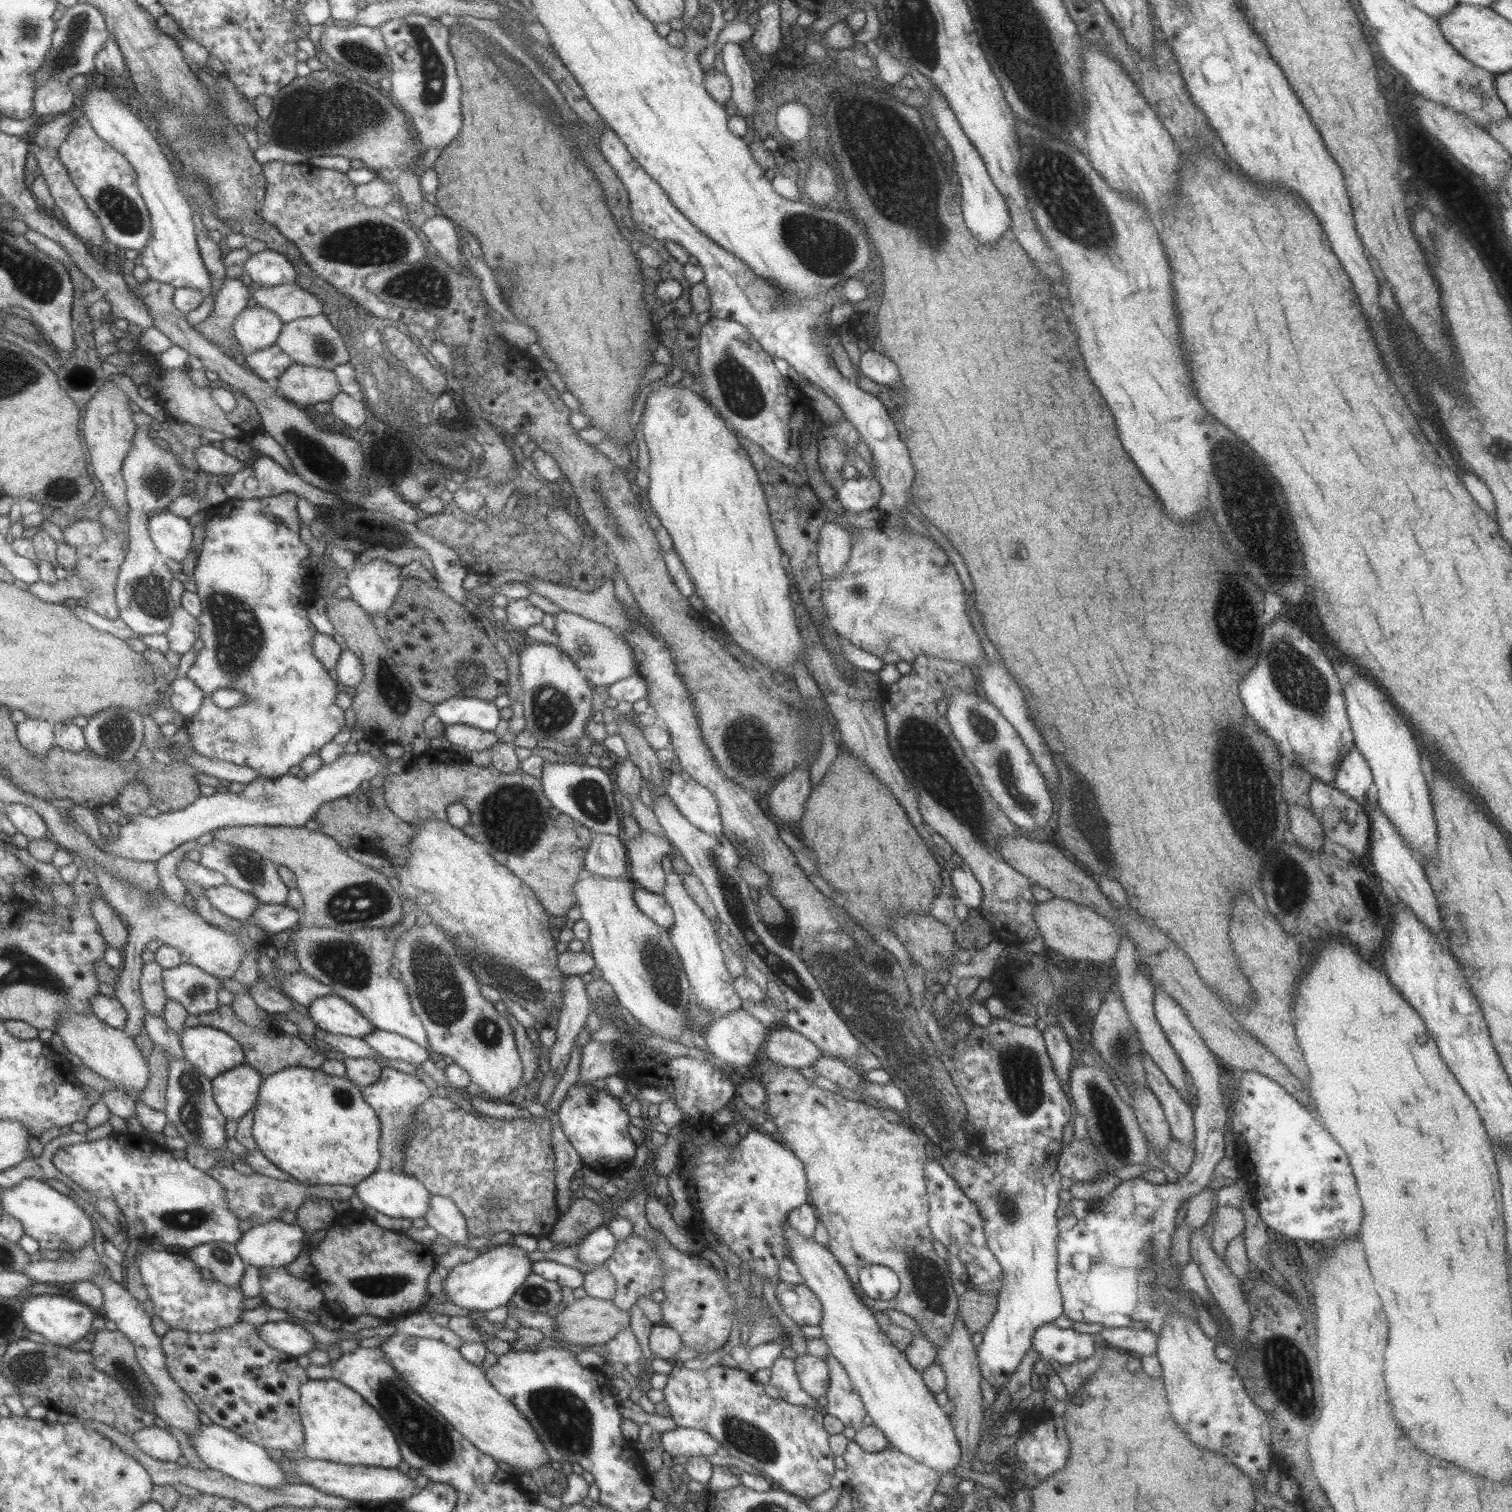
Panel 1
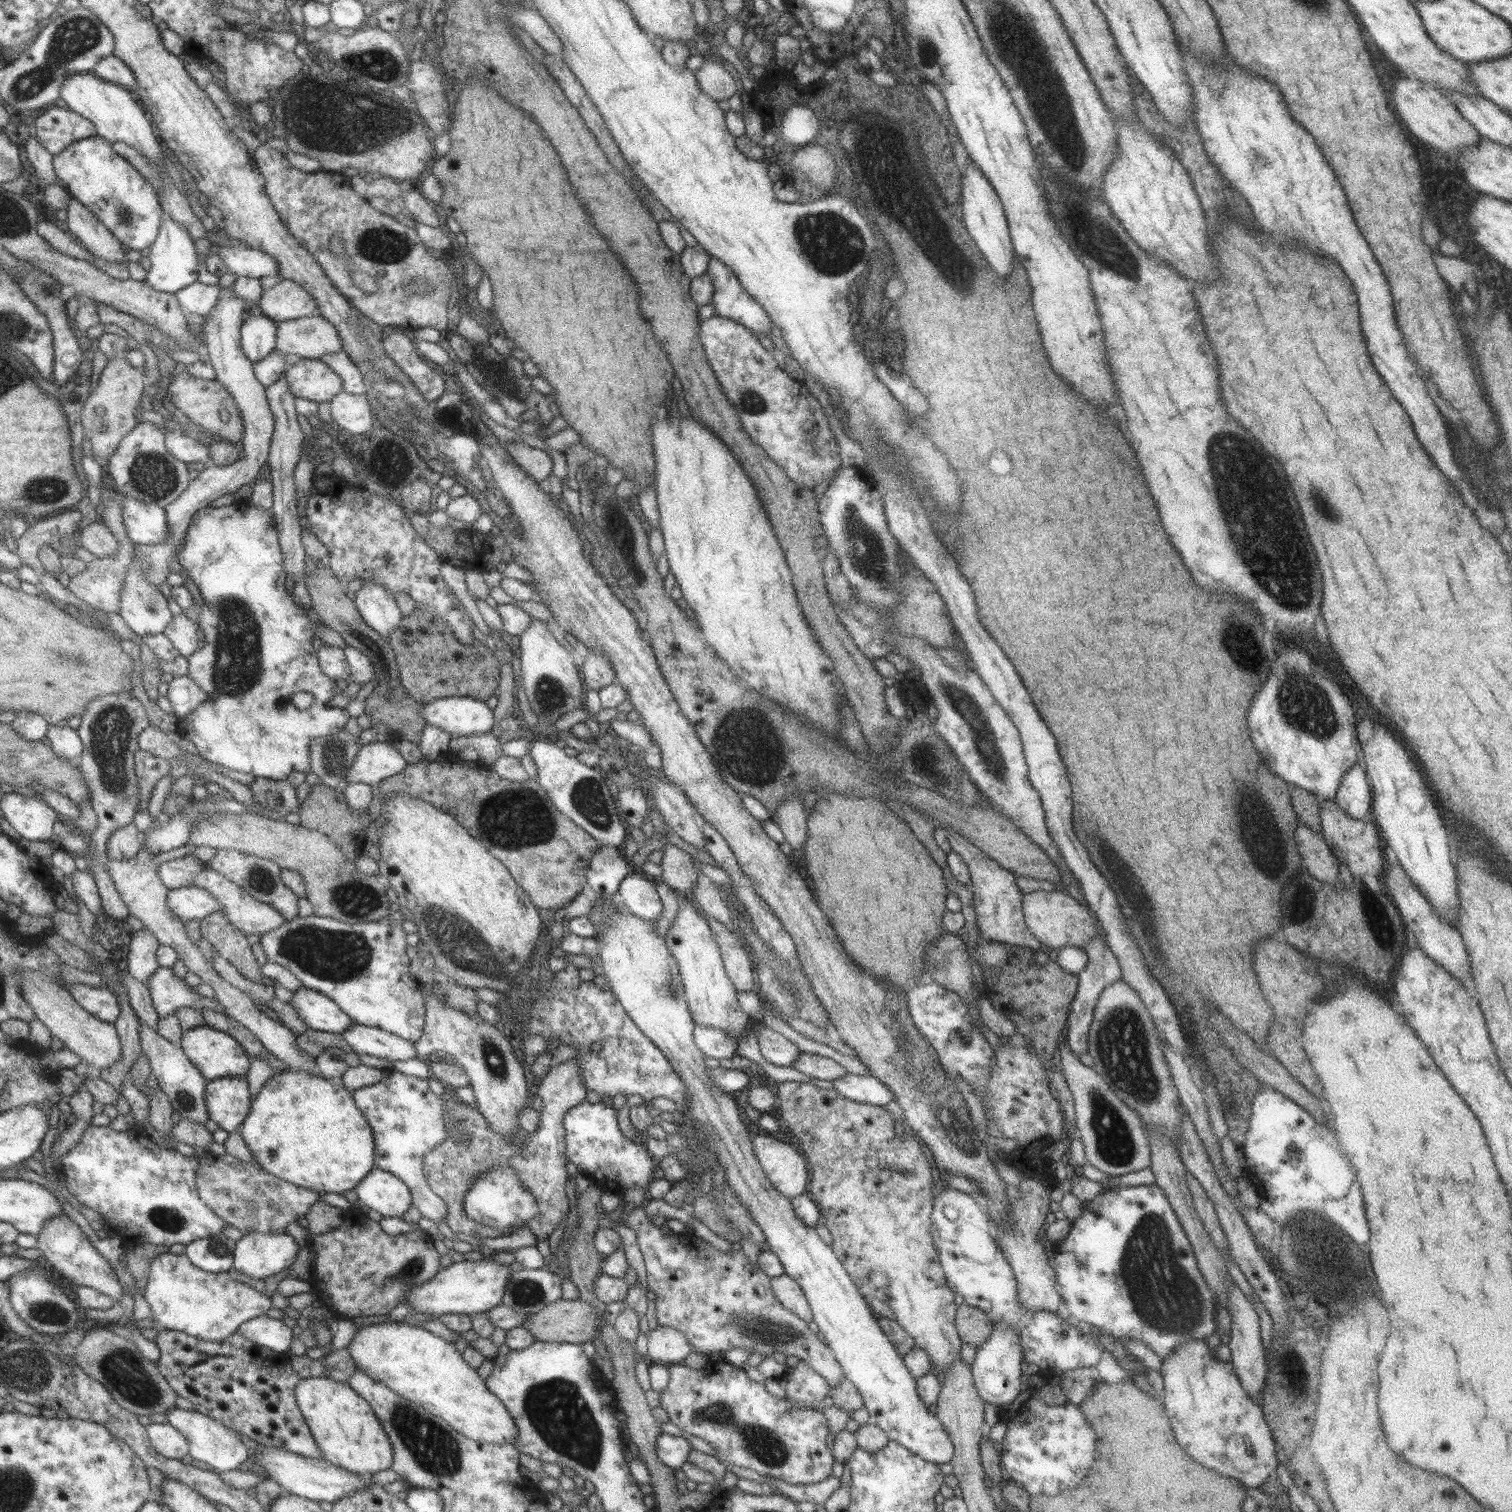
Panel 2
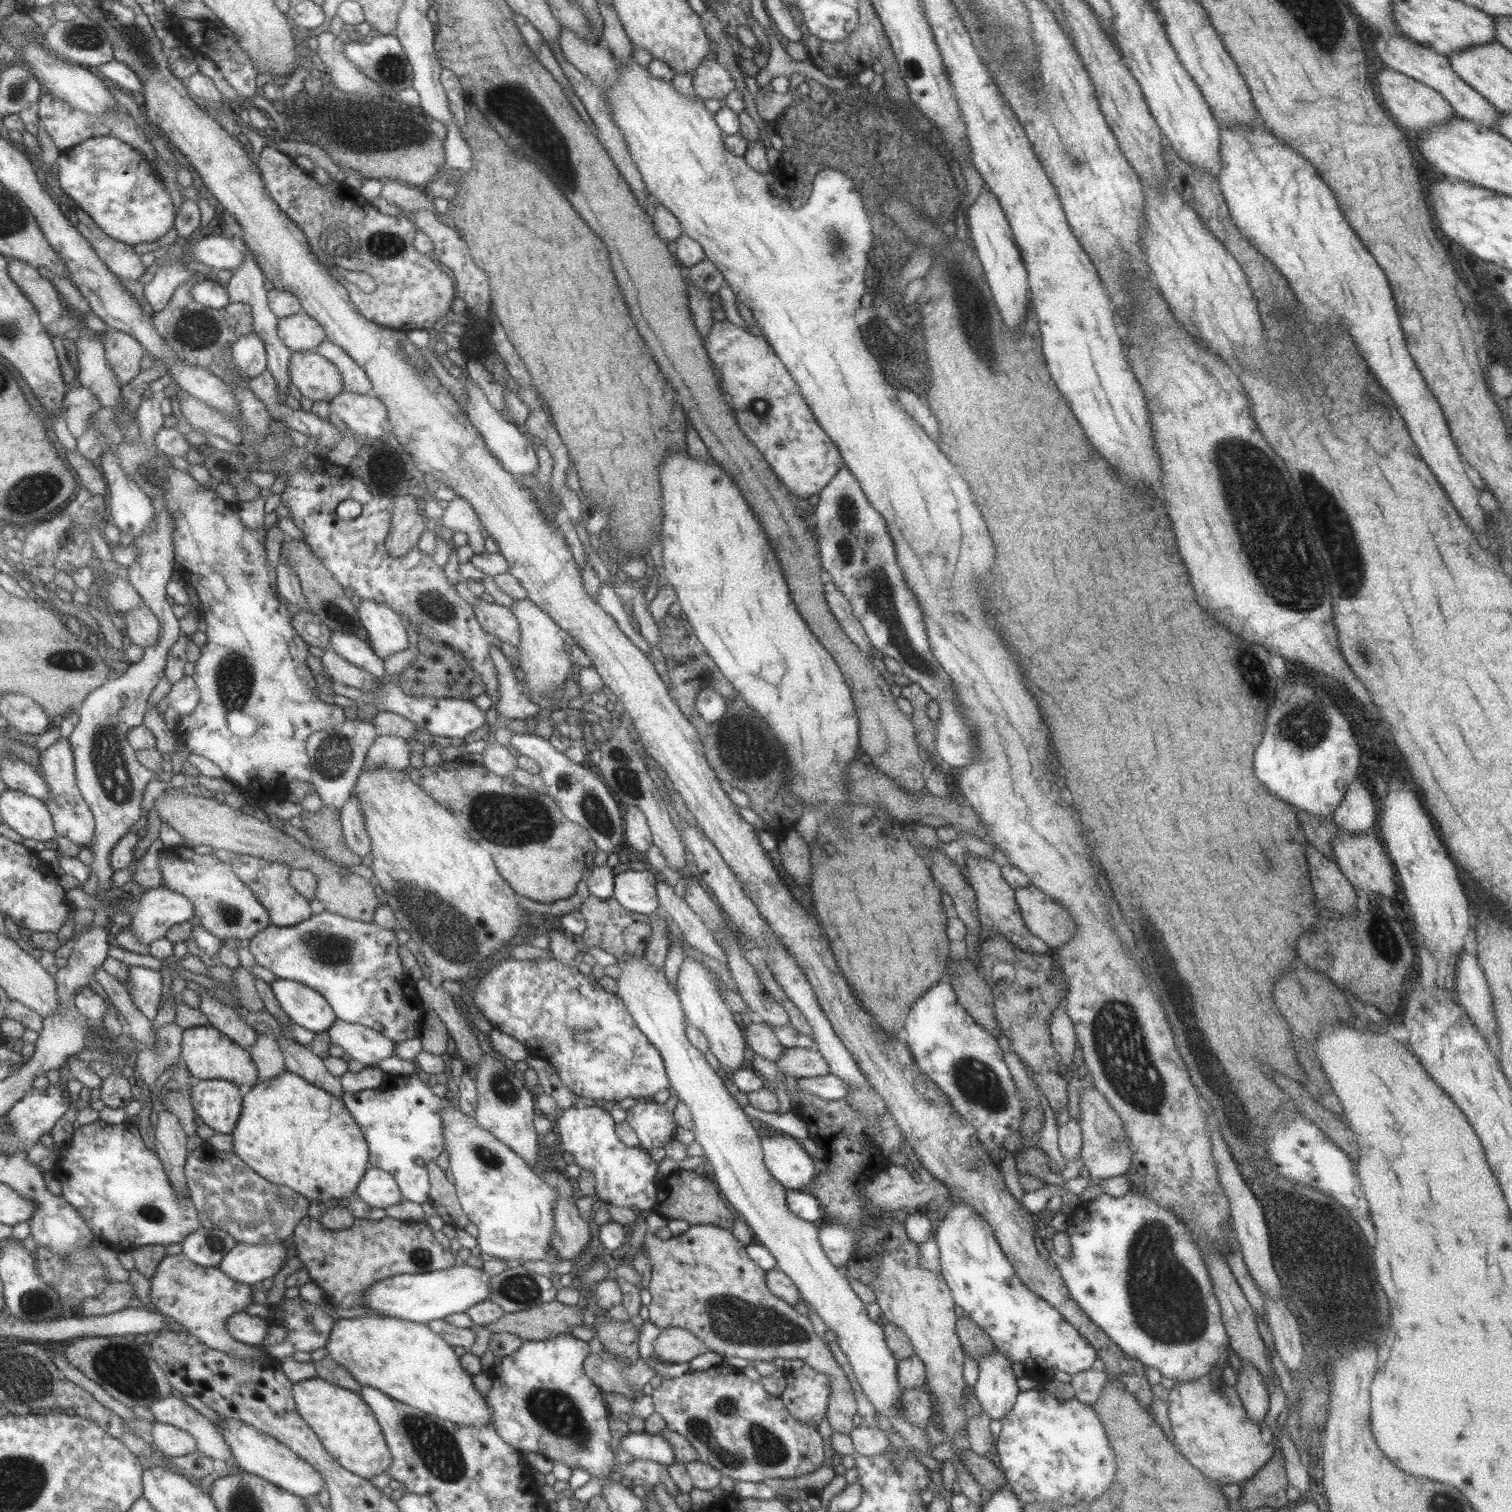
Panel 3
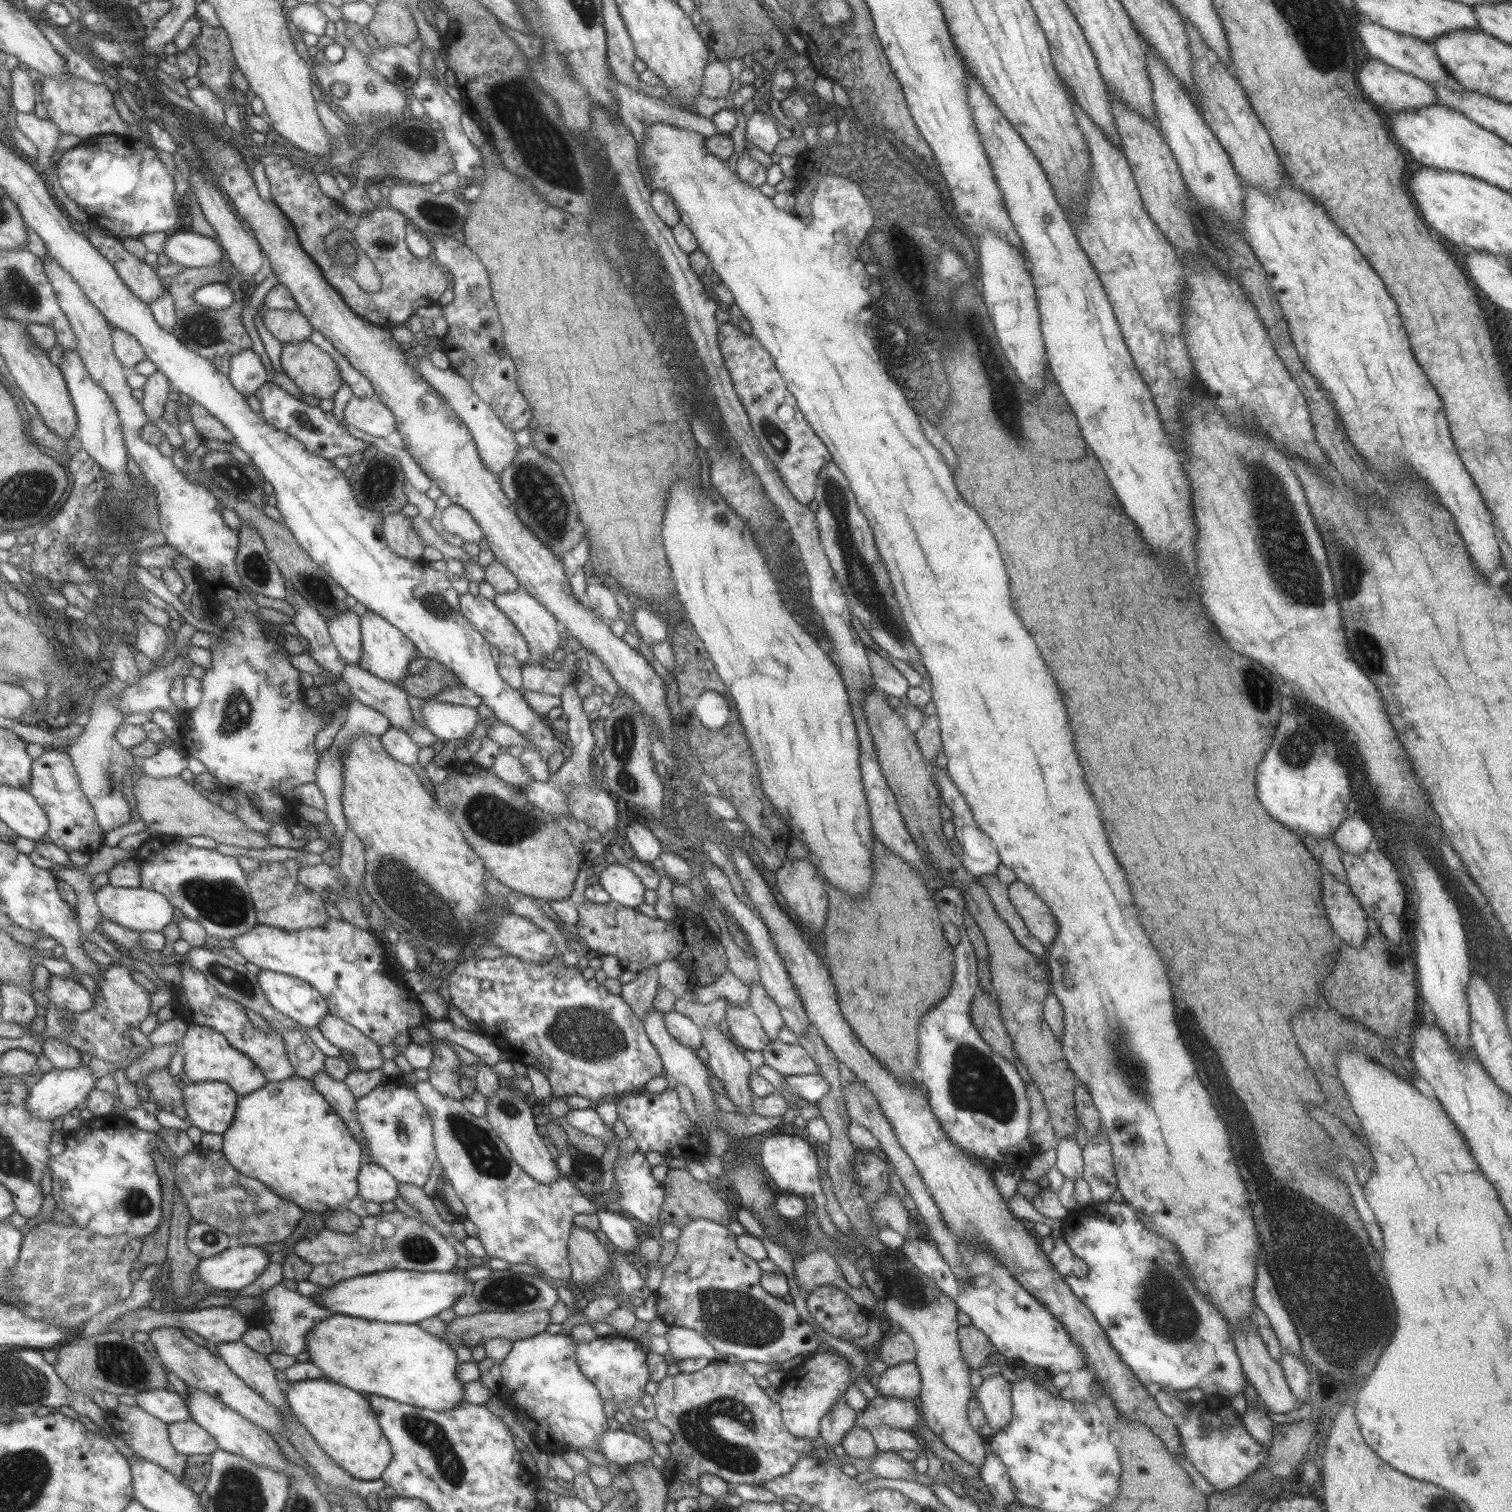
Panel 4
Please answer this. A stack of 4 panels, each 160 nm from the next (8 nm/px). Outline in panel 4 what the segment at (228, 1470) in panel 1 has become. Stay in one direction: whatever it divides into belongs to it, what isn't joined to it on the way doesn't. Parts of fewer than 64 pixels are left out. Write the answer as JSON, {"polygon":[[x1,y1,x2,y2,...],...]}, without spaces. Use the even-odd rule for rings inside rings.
{"polygon":[[166,1389,144,1390,134,1396,135,1404,147,1414,166,1422,189,1420,184,1399,178,1393]]}

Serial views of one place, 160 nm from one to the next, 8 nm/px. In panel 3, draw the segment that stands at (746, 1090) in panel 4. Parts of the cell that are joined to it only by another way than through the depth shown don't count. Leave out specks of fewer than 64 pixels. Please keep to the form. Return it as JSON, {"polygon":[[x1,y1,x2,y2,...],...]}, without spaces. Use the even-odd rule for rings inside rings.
{"polygon":[[686,945,682,947,683,961,679,968,676,982,676,993,683,1009,684,1018,691,1023,707,1039,708,1050,718,1060,718,1073,724,1078,731,1078,736,1070,743,1064,743,1052,745,1052,745,1039,742,1029,733,1021,733,1010,727,1007,727,1001,723,999,721,988,717,988,710,977,711,972,704,964,705,958,698,952,694,952]]}

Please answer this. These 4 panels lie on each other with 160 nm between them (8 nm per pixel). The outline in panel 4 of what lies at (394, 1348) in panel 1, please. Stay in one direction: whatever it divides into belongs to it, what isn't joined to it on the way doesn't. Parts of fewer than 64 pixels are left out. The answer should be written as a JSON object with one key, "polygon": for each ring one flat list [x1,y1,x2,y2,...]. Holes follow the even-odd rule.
{"polygon":[[332,1313,331,1316,320,1320,313,1328,311,1328,310,1331,307,1331,306,1337,304,1338,304,1351,309,1354,308,1361,313,1363,322,1372,323,1378,328,1378,330,1381,336,1382,337,1384,350,1388,358,1393,369,1392,369,1394,384,1396,385,1398,396,1400,400,1403,410,1404,411,1406,421,1408,428,1408,437,1412,450,1409,451,1407,456,1407,461,1401,465,1401,462,1396,463,1382,459,1382,455,1375,455,1370,458,1363,455,1361,454,1348,452,1348,441,1338,425,1332,416,1324,377,1322,375,1320,365,1320,355,1318,354,1316]]}

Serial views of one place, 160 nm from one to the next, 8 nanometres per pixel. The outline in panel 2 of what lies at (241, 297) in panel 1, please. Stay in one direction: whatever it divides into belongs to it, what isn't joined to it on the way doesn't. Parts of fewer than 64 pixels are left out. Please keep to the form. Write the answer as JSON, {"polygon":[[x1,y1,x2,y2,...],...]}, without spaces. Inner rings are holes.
{"polygon":[[229,287,220,290,219,298,203,325,205,360,212,365,215,372,214,379,229,393,238,410,243,427,239,441,243,456,232,465,204,466,204,469,188,482,189,486,175,500,163,507,166,539,148,545,135,544,132,546,132,557,134,556,142,564,144,578,151,586,159,587,165,582,165,577,169,574,169,564,174,558,173,552,181,542,181,538,184,538,195,512,225,494,234,493,244,484,254,480,259,468,267,460,274,420,264,393,265,387,255,378,252,362,243,355,240,346,240,326,243,323,242,312,245,302,234,296]]}

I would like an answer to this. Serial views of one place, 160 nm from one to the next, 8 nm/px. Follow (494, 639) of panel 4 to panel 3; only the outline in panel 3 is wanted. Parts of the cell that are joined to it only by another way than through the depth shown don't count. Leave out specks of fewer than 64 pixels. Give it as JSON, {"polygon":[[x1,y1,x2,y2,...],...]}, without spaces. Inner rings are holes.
{"polygon":[[479,598,472,604,472,609,480,627,488,636,498,638,500,642,506,642,511,646,519,646,518,622,509,607]]}

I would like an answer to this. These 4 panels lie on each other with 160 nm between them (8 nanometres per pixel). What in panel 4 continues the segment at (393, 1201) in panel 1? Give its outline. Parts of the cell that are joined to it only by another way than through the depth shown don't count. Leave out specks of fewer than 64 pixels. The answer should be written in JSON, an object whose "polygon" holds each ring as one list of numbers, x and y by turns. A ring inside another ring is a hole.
{"polygon":[[371,1162,360,1166,357,1185,357,1195,363,1200,375,1202,375,1204,393,1201,398,1196,398,1182,391,1177,387,1170]]}

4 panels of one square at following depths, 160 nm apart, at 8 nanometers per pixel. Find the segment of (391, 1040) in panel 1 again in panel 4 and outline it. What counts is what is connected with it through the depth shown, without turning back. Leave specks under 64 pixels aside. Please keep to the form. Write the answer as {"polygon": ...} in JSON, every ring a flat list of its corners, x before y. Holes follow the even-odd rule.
{"polygon":[[328,1012,317,1027,331,1044,353,1053,359,1071,382,1069,384,1060,381,1058,379,1046,338,1016]]}

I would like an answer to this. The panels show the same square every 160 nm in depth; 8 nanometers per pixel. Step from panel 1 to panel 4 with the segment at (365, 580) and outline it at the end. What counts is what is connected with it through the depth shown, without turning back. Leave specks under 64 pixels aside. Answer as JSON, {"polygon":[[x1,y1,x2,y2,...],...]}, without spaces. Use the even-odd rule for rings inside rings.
{"polygon":[[367,611,360,616,361,652,357,664,369,674,379,680,401,686,403,679,410,675,407,673,407,664,414,659,415,648,413,643,394,626,391,626,380,616]]}

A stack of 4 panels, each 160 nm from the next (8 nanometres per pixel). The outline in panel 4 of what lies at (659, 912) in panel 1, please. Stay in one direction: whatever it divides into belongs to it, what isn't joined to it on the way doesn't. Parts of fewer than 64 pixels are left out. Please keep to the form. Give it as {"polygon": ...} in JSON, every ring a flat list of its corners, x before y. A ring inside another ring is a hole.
{"polygon":[[608,860,606,868,598,873,598,883,605,892,610,896,610,900,620,904,624,907,637,909,637,906,643,902,643,891,646,889,639,880,639,874,633,872,631,869,627,869,621,863]]}

